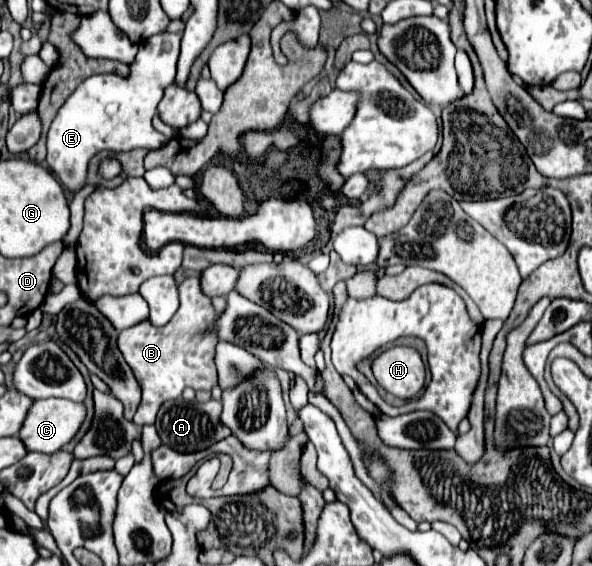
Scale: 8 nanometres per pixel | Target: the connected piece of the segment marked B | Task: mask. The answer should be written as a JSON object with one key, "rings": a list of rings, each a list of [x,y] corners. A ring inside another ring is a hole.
{"rings":[[[198,275],[186,277],[178,289],[180,309],[164,327],[154,327],[150,321],[142,321],[118,335],[118,349],[142,389],[142,401],[134,415],[136,425],[154,423],[160,405],[168,399],[178,399],[186,387],[192,387],[194,391],[210,391],[216,383],[214,349],[218,345],[218,335],[214,333],[214,325],[218,321],[218,311],[212,307],[212,299],[202,293]]]}

